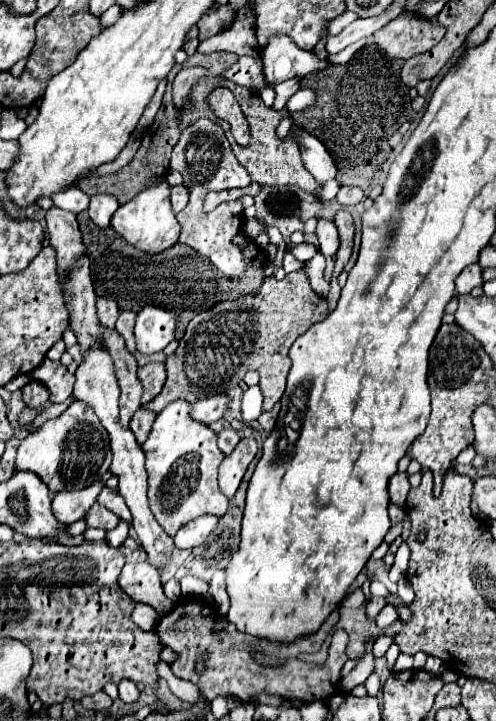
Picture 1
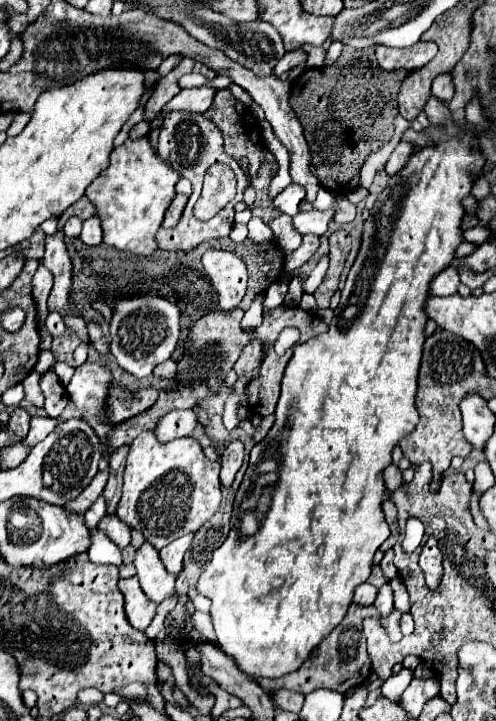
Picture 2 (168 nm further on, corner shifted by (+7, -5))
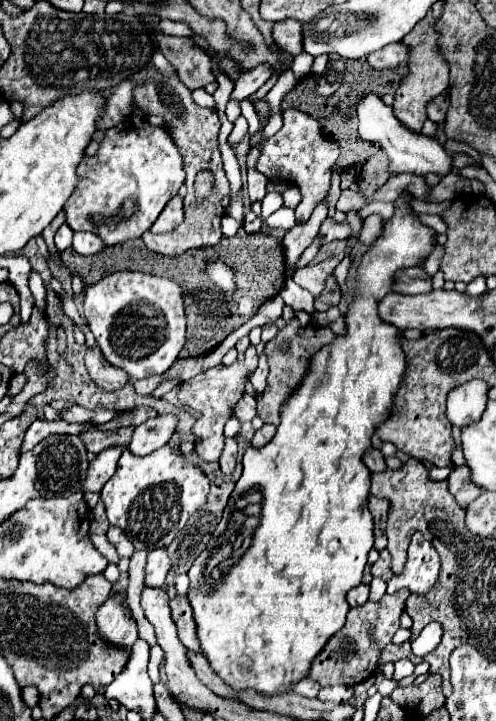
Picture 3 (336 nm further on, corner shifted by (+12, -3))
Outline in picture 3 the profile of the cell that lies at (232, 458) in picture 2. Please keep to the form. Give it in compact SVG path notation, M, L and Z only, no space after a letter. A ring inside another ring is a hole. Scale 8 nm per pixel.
M226 439L226 447L220 457L220 469L224 475L230 475L236 465L236 453L238 453L238 443L236 439Z

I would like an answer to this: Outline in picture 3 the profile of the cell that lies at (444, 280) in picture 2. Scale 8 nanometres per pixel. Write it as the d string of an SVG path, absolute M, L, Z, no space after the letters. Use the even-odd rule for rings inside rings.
M424 267L400 269L394 279L396 279L396 285L392 285L392 289L396 293L418 295L418 293L430 293L432 291L432 279L424 273Z

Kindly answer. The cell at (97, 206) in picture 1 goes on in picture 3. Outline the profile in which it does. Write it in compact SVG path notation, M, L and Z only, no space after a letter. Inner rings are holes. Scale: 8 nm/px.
M74 233L72 249L80 255L96 255L106 249L106 243L94 233Z

